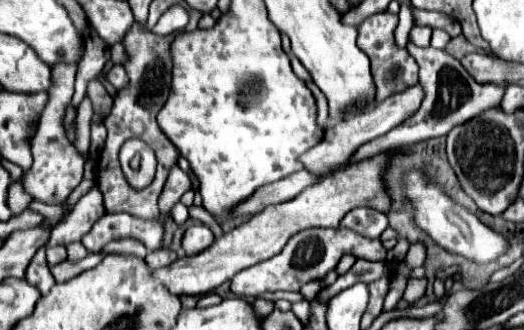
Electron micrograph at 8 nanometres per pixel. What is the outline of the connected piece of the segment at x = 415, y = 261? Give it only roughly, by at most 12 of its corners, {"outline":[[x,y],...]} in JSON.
{"outline":[[423,241],[411,243],[405,259],[409,267],[421,267],[427,259]]}

